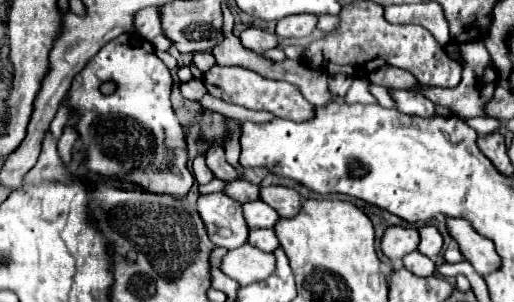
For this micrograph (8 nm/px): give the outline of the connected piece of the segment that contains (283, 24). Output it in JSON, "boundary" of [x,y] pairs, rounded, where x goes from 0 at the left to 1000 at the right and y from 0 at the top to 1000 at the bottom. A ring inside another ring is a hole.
{"boundary":[[[558,53],[554,66],[539,73],[539,119],[547,126],[586,126],[601,119],[613,99],[617,53]]]}

